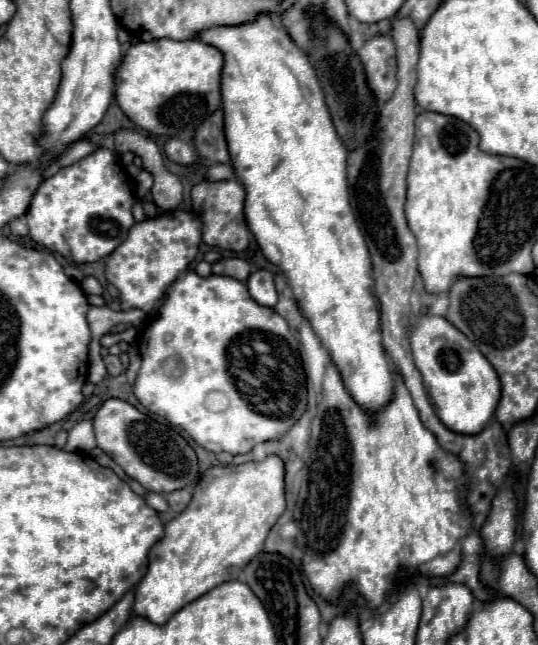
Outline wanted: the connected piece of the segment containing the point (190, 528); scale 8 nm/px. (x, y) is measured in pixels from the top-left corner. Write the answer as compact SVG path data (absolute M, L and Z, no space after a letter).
M268 456L262 462L246 462L240 466L212 466L196 484L192 502L184 512L170 520L164 528L164 538L152 546L148 554L148 572L134 590L130 618L144 616L152 624L166 624L168 618L184 608L184 604L200 598L216 584L236 580L240 570L262 550L264 540L286 508L284 500L284 462L278 456Z

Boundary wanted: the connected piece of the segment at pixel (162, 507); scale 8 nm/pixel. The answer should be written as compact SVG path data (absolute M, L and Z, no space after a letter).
M150 492L150 494L146 496L146 502L148 502L156 512L166 512L166 510L168 510L168 502L166 502L166 498L164 498L162 494Z

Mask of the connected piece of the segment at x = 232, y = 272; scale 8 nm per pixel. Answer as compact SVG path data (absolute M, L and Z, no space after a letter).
M226 258L226 260L218 260L212 264L212 274L220 274L220 276L232 276L240 282L246 282L246 278L250 276L252 268L246 260L242 258Z

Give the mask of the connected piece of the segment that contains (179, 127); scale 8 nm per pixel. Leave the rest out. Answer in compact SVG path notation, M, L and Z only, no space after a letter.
M172 38L138 42L130 46L116 70L118 106L136 126L152 134L190 134L220 108L222 66L222 52L196 38L184 42Z

